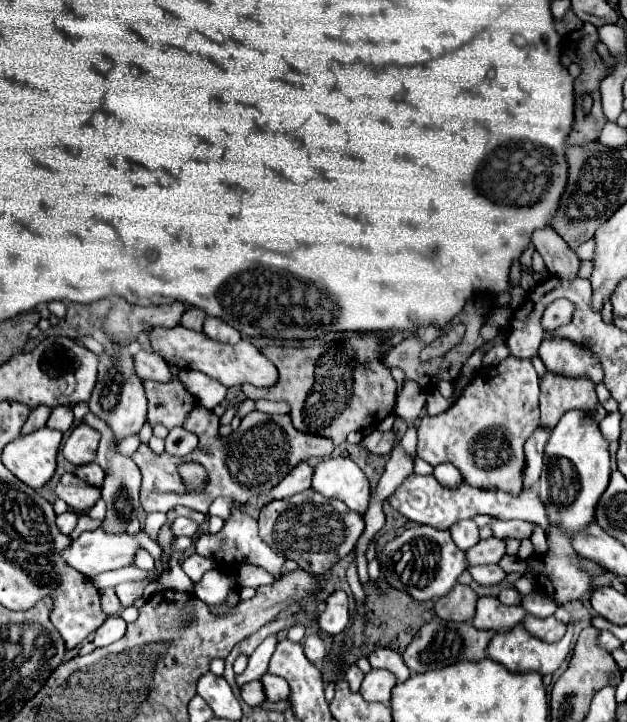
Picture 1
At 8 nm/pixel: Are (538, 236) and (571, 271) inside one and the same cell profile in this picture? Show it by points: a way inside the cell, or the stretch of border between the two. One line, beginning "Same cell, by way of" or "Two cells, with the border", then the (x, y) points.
Same cell, by way of (559, 251)

